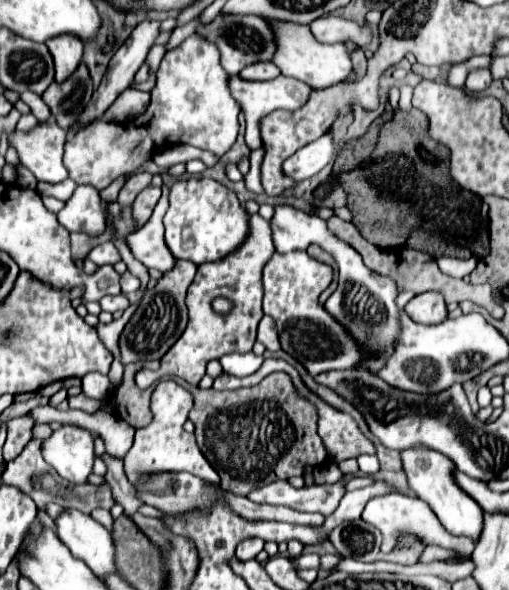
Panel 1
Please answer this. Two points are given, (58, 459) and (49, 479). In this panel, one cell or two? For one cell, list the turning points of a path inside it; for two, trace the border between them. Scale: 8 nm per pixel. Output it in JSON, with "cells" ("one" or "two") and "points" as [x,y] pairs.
{"cells":"two","points":[[42,441],[41,451],[43,459],[63,479],[69,480],[73,486],[84,486],[88,482]]}

